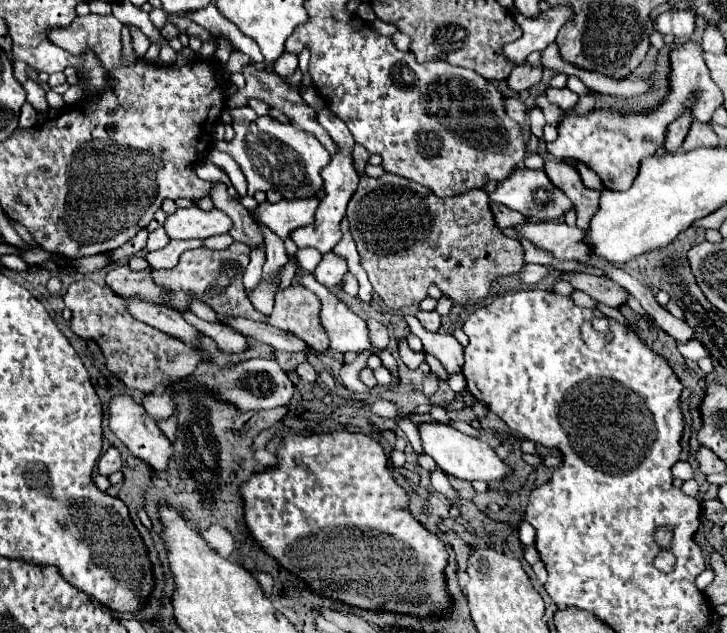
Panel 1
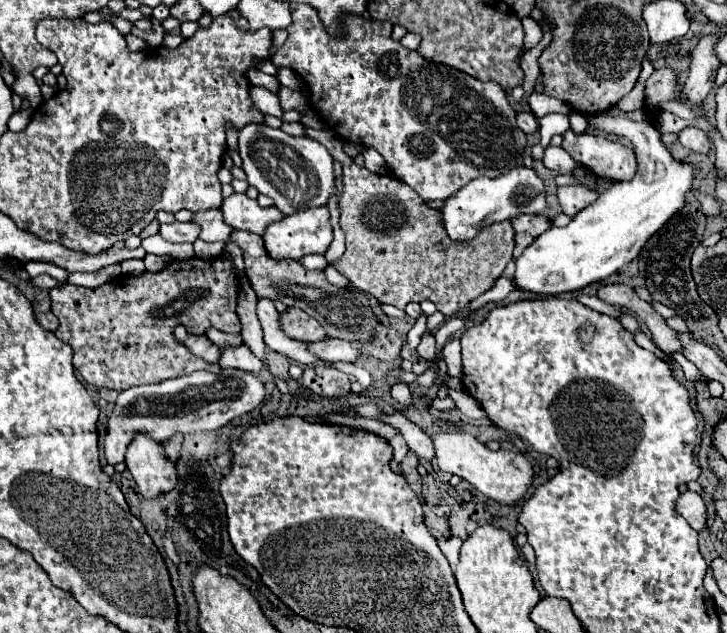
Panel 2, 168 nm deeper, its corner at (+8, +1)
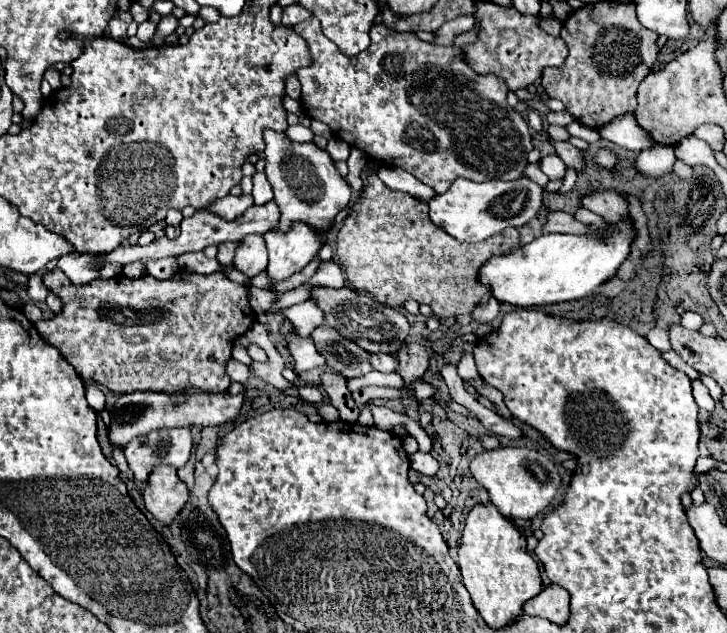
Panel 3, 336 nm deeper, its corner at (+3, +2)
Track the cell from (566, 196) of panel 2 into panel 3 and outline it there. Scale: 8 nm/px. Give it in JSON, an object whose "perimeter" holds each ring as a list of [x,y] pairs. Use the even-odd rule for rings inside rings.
{"perimeter":[[[598,190],[598,192],[584,194],[584,196],[580,196],[580,202],[584,208],[602,216],[606,222],[616,222],[622,216],[630,214],[628,202],[612,190]]]}

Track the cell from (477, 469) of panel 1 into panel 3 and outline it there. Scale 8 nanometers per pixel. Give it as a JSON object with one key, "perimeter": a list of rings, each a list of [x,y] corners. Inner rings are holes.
{"perimeter":[[[498,448],[498,450],[484,450],[472,458],[470,466],[472,478],[484,486],[492,498],[492,504],[506,516],[506,518],[522,518],[530,520],[538,512],[542,512],[560,488],[560,476],[556,466],[540,452],[530,448]]]}

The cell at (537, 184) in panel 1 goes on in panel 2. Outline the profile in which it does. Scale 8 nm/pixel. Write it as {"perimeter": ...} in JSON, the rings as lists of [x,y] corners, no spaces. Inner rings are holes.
{"perimeter":[[[515,167],[513,171],[497,179],[477,177],[469,181],[465,187],[461,187],[461,191],[445,199],[445,205],[439,209],[439,213],[441,223],[453,241],[469,241],[489,225],[495,225],[499,221],[511,221],[513,217],[523,213],[541,213],[543,209],[545,209],[543,181],[537,177],[533,169]]]}

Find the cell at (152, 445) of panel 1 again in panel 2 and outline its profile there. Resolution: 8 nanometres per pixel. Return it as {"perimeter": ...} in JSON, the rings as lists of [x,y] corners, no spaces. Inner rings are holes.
{"perimeter":[[[137,435],[137,439],[133,439],[125,463],[145,499],[169,493],[177,485],[175,465],[169,461],[165,451],[161,451],[159,443],[147,435]]]}

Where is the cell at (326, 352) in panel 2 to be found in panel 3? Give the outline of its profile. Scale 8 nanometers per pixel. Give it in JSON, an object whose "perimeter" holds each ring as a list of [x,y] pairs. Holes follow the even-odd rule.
{"perimeter":[[[370,354],[370,366],[378,372],[394,372],[396,360],[390,354]]]}

